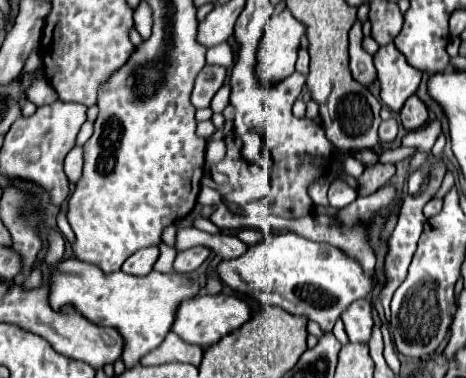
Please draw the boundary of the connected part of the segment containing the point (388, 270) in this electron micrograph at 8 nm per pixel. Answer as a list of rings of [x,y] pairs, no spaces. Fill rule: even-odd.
[[[441,132],[431,149],[432,157],[436,159],[435,168],[433,168],[433,172],[431,172],[431,176],[429,176],[429,182],[427,182],[427,186],[423,188],[423,192],[417,194],[417,196],[407,196],[407,198],[403,198],[403,206],[401,206],[401,214],[399,214],[399,222],[397,222],[393,234],[391,234],[391,240],[389,240],[389,254],[387,254],[385,268],[383,268],[383,274],[387,274],[387,286],[383,286],[383,292],[381,292],[381,302],[383,302],[385,312],[387,312],[387,308],[389,308],[389,302],[391,302],[393,292],[395,292],[397,286],[405,280],[405,276],[407,276],[407,268],[409,268],[409,262],[411,262],[411,258],[413,258],[413,254],[415,254],[415,246],[417,246],[419,234],[421,234],[423,224],[425,224],[423,206],[425,206],[425,204],[433,198],[433,194],[439,190],[441,180],[443,180],[445,176],[445,166],[443,166],[443,162],[441,161],[441,154],[446,142],[446,136]]]

